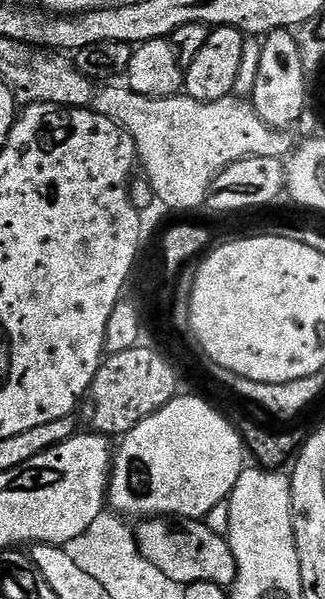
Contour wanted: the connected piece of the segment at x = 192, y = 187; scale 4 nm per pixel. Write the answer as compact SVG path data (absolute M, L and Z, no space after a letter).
M106 84L101 87L95 93L94 101L92 103L92 109L94 113L99 114L100 116L108 116L108 120L113 122L118 122L121 124L124 129L129 132L132 136L132 140L136 144L138 149L138 162L140 163L141 169L142 166L146 169L146 178L150 181L150 186L154 189L154 194L167 206L170 210L198 210L201 206L205 207L207 205L208 199L210 197L210 186L214 182L214 178L217 176L221 170L228 168L234 162L239 162L245 158L255 158L256 156L268 156L269 158L281 158L285 159L287 155L291 153L292 145L290 146L289 133L283 132L281 129L273 128L264 124L260 120L260 116L256 112L253 101L247 100L246 102L239 96L231 96L229 98L221 98L215 102L197 102L194 98L187 98L185 96L175 96L172 98L149 98L143 94L137 94L136 91L123 88L121 90L118 87L118 84Z

